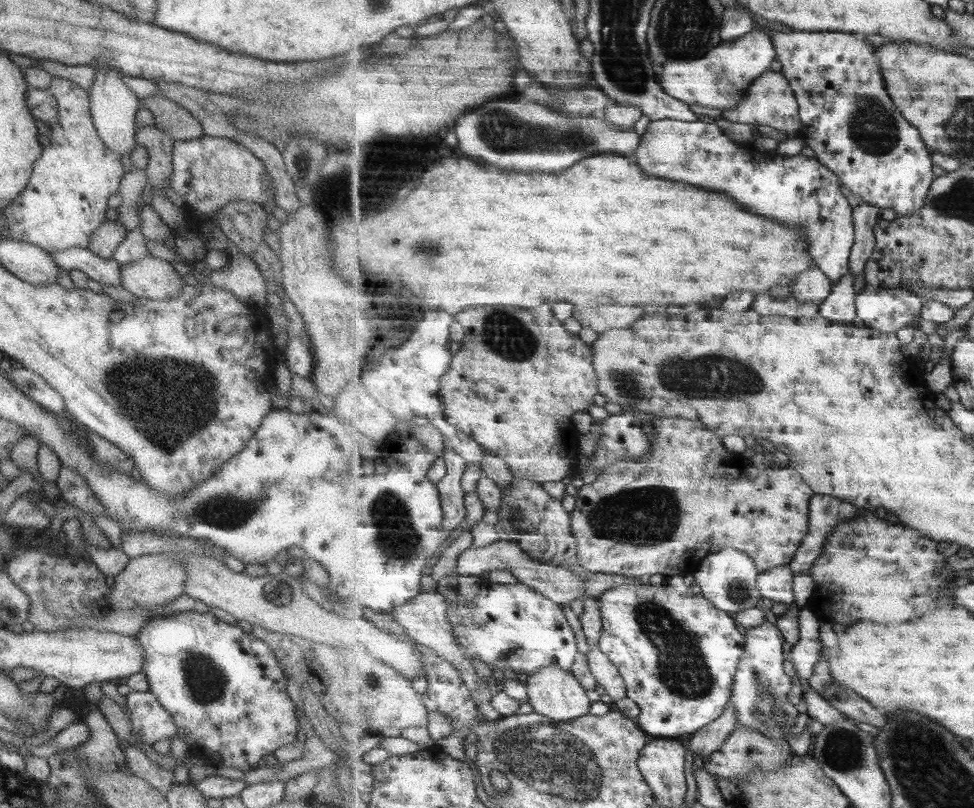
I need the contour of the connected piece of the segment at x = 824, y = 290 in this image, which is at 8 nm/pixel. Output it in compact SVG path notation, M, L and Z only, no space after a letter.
M811 268L804 272L793 287L793 296L799 302L816 303L821 306L832 294L836 282L833 281L822 269Z

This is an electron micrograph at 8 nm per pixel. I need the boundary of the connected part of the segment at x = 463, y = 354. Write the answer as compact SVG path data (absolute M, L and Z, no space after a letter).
M550 304L536 309L469 308L456 318L466 326L466 340L443 378L442 397L448 422L472 435L487 452L508 462L517 478L543 483L572 477L582 456L582 434L574 424L574 416L588 412L601 394L594 346L582 339L580 333L566 330Z

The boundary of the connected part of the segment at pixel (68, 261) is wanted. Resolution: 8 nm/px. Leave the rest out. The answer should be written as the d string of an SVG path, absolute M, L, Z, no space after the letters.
M74 247L58 252L48 252L61 268L81 270L89 278L102 284L118 286L122 282L121 265L113 258L96 256L88 247Z

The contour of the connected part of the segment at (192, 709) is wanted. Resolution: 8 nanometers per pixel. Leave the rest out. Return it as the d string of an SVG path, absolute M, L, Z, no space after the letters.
M180 611L150 619L137 634L144 651L143 672L152 692L172 716L177 735L186 741L189 752L208 764L248 771L262 763L262 756L273 754L296 740L299 730L295 704L290 699L289 682L266 642L229 624L212 613Z

